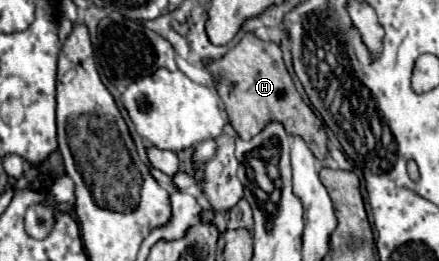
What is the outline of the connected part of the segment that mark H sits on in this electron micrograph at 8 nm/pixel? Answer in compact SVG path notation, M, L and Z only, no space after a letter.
M247 33L239 45L227 51L227 55L209 65L211 73L219 81L219 97L225 105L229 121L241 139L253 139L269 121L281 121L285 131L299 135L307 141L317 159L327 157L327 133L323 121L311 111L295 89L291 75L285 69L281 49L275 43L265 43L253 33Z

